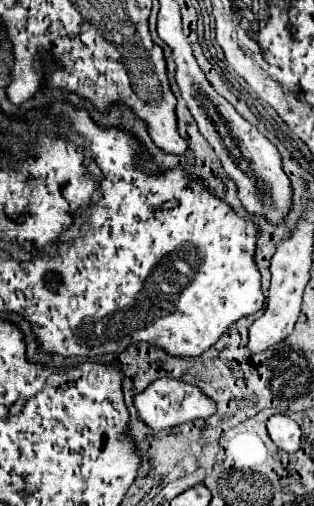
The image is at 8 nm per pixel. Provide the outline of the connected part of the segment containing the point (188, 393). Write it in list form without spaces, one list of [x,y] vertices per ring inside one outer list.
[[[157,379],[157,381],[153,381],[143,393],[133,397],[133,403],[135,403],[139,419],[147,427],[151,427],[153,431],[169,429],[169,427],[189,423],[189,421],[195,421],[195,419],[207,419],[215,413],[215,403],[209,397],[203,397],[199,387],[177,381],[177,379]]]

